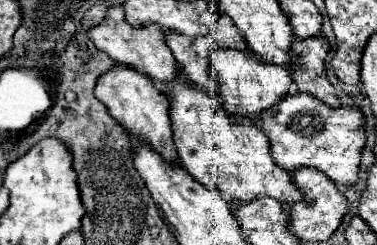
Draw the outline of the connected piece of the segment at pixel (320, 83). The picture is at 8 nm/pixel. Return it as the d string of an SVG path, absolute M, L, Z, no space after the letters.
M322 36L294 40L290 46L292 58L296 58L296 68L292 70L292 78L298 84L300 92L310 92L324 104L340 106L338 96L330 82L324 76L324 58L328 54L328 40Z

